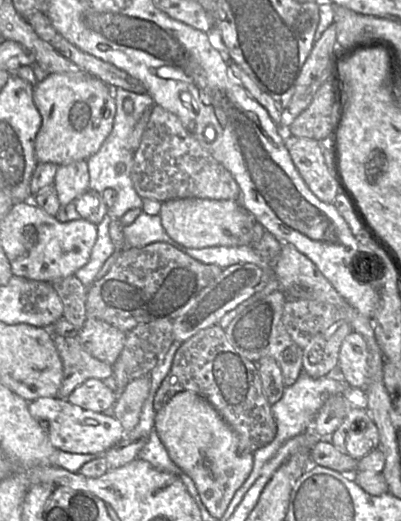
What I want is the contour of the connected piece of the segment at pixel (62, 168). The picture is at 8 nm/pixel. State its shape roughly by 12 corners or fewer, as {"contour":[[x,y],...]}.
{"contour":[[87,161],[58,166],[53,184],[61,206],[89,189]]}

